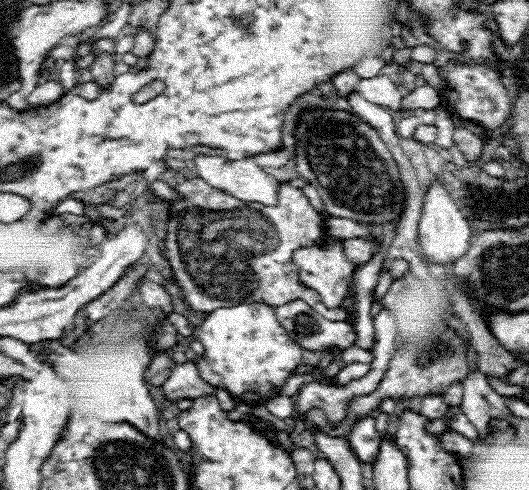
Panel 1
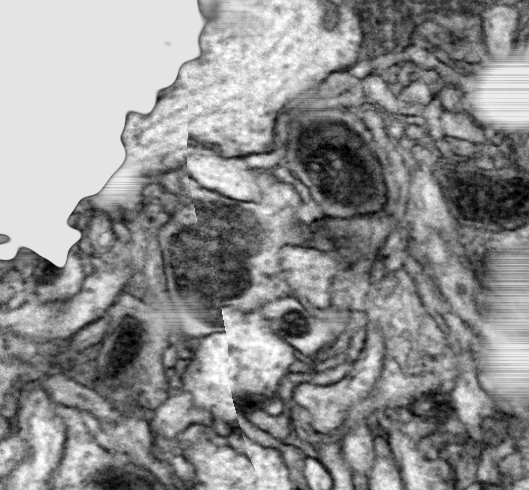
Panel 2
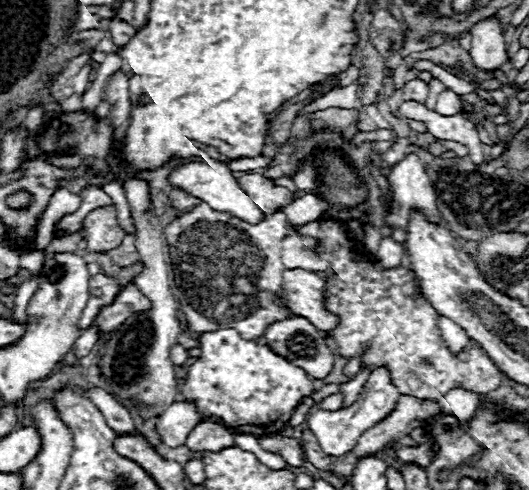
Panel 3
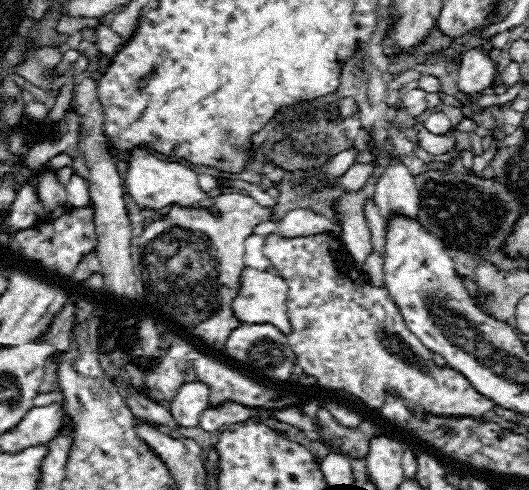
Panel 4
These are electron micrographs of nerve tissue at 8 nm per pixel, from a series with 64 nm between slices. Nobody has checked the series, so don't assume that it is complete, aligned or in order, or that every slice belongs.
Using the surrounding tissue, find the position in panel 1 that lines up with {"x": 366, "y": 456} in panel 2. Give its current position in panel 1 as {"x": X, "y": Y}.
{"x": 374, "y": 456}

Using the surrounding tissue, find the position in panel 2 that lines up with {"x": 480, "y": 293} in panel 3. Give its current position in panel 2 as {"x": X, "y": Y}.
{"x": 487, "y": 291}

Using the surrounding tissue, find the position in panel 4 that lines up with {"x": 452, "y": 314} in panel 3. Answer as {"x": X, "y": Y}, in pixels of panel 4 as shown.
{"x": 437, "y": 343}

